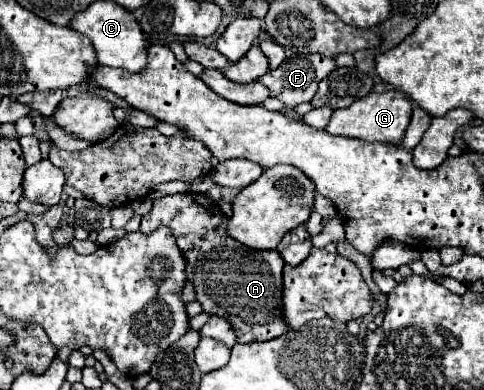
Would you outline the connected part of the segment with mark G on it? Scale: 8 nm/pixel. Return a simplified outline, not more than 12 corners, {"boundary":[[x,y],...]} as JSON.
{"boundary":[[400,90],[370,92],[334,110],[326,130],[398,144],[412,102]]}

